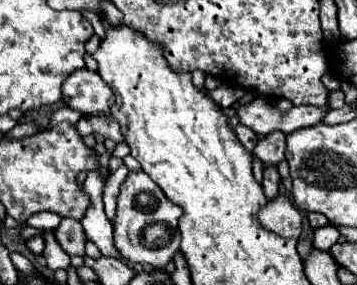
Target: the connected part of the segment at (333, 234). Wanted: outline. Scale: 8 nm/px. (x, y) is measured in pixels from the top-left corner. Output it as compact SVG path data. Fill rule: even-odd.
M325 225L315 229L313 233L313 247L321 249L321 251L329 251L339 239L339 231L333 225Z

